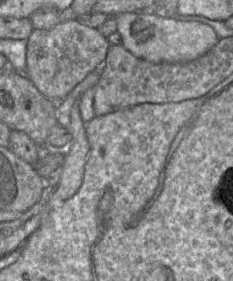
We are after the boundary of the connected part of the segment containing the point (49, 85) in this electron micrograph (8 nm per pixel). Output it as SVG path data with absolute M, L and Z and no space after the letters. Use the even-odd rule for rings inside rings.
M82 18L59 23L49 30L34 29L27 40L26 76L53 102L61 102L89 73L100 69L110 43Z

